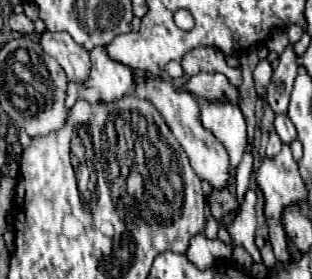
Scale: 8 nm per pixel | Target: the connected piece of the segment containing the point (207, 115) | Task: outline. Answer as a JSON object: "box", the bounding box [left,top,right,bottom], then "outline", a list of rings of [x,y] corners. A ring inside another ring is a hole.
{"box":[199,101,247,193],"outline":[[[211,101],[201,105],[199,121],[209,129],[227,149],[229,155],[229,185],[227,189],[235,193],[235,173],[241,163],[243,151],[247,147],[247,129],[245,129],[245,117],[229,101]]]}

